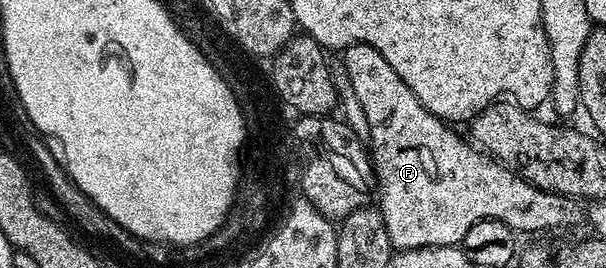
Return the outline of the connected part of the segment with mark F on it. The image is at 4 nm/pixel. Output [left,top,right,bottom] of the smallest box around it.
[341,43,584,252]

